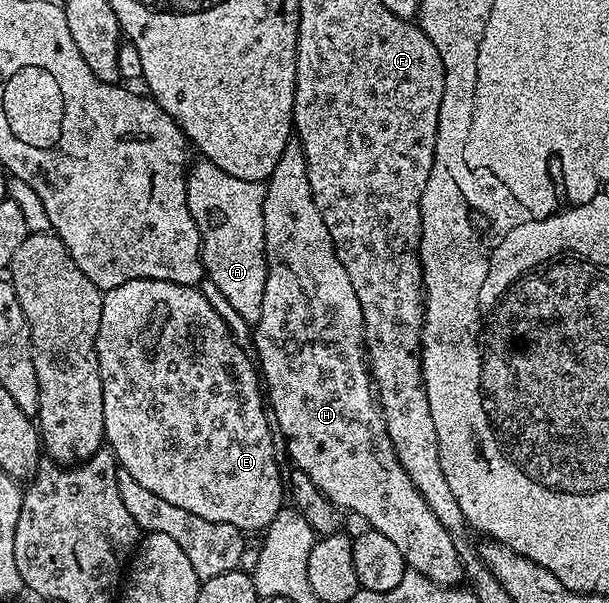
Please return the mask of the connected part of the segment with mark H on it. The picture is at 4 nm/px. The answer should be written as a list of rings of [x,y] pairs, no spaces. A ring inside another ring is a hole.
[[[292,139],[287,142],[281,159],[277,159],[277,167],[273,167],[273,175],[267,178],[265,184],[267,190],[263,200],[263,256],[267,263],[267,278],[263,280],[263,298],[259,308],[259,320],[253,325],[256,353],[254,356],[257,358],[257,369],[261,374],[262,384],[265,386],[265,401],[269,406],[274,428],[281,438],[282,448],[283,445],[287,448],[287,453],[291,456],[292,461],[290,464],[294,468],[305,471],[319,488],[320,493],[331,501],[336,510],[347,513],[357,512],[362,518],[369,521],[374,532],[389,538],[397,547],[397,551],[401,551],[408,570],[427,576],[433,583],[458,586],[464,580],[464,568],[461,559],[458,558],[456,548],[453,547],[452,540],[449,539],[449,531],[445,531],[445,527],[441,527],[441,519],[437,519],[437,515],[433,515],[433,507],[429,507],[429,503],[425,503],[421,491],[404,471],[397,457],[397,451],[387,434],[383,414],[380,413],[377,404],[375,386],[367,368],[367,346],[363,344],[361,303],[357,303],[357,291],[353,291],[353,283],[349,283],[349,275],[345,275],[345,267],[341,267],[341,259],[337,259],[337,251],[333,247],[329,227],[325,227],[325,219],[321,219],[321,211],[317,211],[317,203],[313,203],[313,191],[309,187],[309,171],[305,163],[303,147],[298,140]]]

